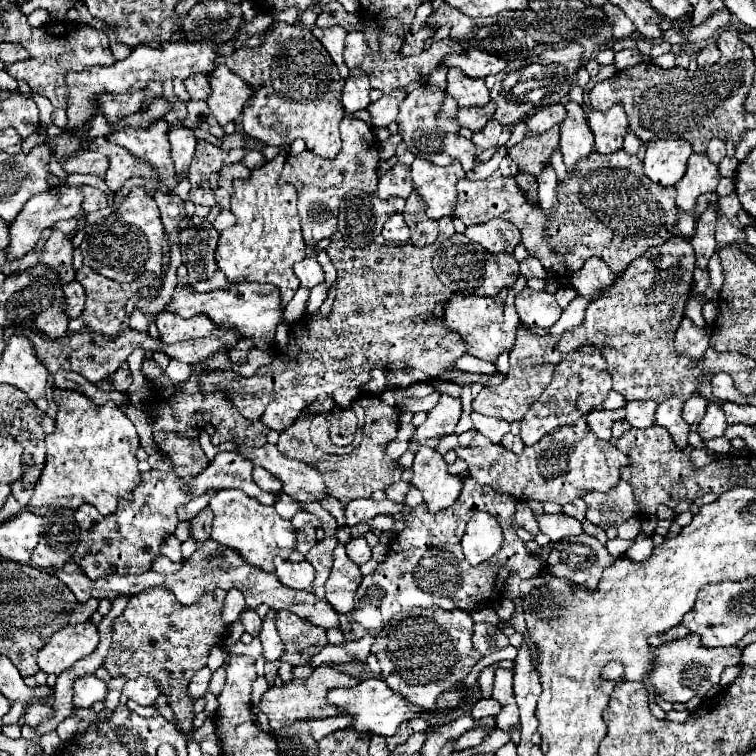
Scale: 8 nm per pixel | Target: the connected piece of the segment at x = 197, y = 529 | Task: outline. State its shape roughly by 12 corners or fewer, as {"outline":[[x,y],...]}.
{"outline":[[202,511],[190,529],[192,539],[198,543],[210,537],[212,513]]}

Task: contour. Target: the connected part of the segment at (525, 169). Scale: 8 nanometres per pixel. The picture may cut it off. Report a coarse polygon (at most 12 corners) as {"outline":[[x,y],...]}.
{"outline":[[560,129],[528,137],[510,149],[520,173],[538,177],[558,149]]}

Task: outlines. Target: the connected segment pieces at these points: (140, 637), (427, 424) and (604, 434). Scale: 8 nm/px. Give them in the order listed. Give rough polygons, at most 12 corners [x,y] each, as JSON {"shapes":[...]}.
{"shapes":[[[166,587],[112,621],[106,683],[148,675],[184,701],[228,637],[226,591],[182,605]],[[440,395],[428,419],[414,431],[411,445],[452,435],[460,399]],[[624,409],[592,411],[590,429],[600,439],[612,439],[612,425],[624,419]]]}

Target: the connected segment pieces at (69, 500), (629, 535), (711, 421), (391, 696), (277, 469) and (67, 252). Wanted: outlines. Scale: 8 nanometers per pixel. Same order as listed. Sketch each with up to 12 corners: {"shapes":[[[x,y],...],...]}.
{"shapes":[[[54,389],[32,507],[114,513],[142,479],[112,401]],[[630,518],[617,528],[618,537],[632,540],[639,534],[641,521]],[[716,401],[708,403],[698,425],[702,441],[722,437],[726,417]],[[382,679],[332,689],[358,733],[394,735],[426,713]],[[238,445],[242,457],[276,475],[294,501],[328,495],[316,467],[284,457],[276,445]],[[52,231],[42,259],[62,283],[74,281],[72,241]]]}

